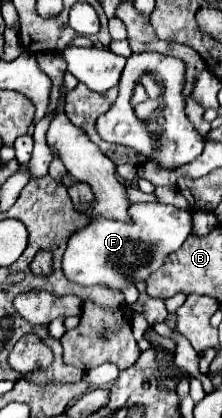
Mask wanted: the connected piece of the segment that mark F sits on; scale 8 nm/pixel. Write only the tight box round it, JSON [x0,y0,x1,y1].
[62,202,192,292]

